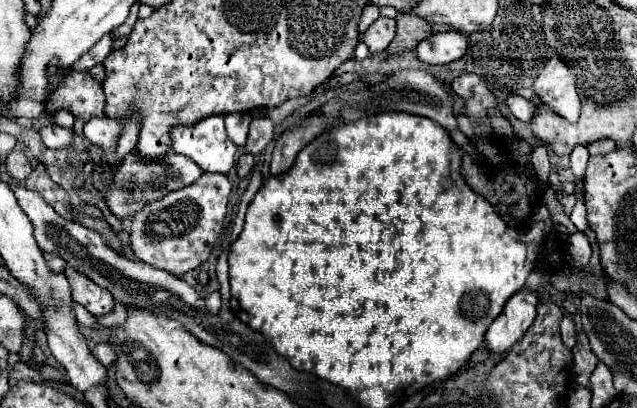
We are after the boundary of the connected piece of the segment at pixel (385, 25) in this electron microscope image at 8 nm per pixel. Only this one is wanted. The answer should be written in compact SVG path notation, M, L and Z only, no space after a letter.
M379 16L363 34L363 42L371 52L383 52L395 38L395 20Z

